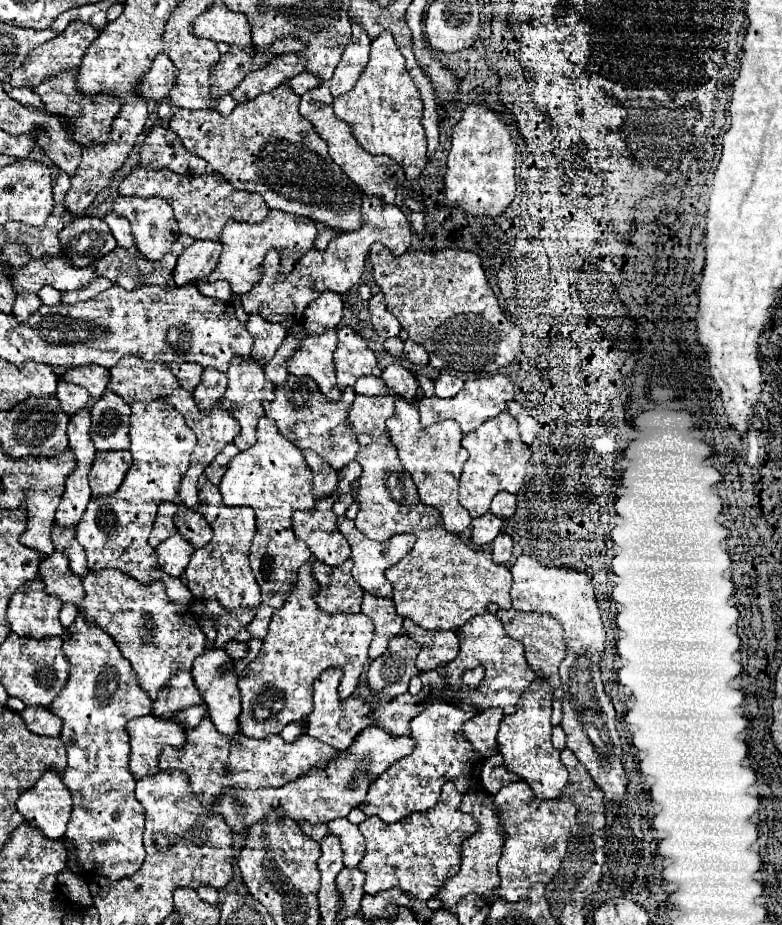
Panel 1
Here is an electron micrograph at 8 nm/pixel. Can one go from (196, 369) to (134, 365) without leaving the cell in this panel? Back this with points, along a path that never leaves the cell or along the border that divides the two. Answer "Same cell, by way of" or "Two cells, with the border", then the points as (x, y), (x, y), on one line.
Two cells, with the border (165, 363), (165, 367), (168, 367), (169, 371), (172, 371), (172, 374), (176, 376), (176, 378), (180, 381), (181, 385)

